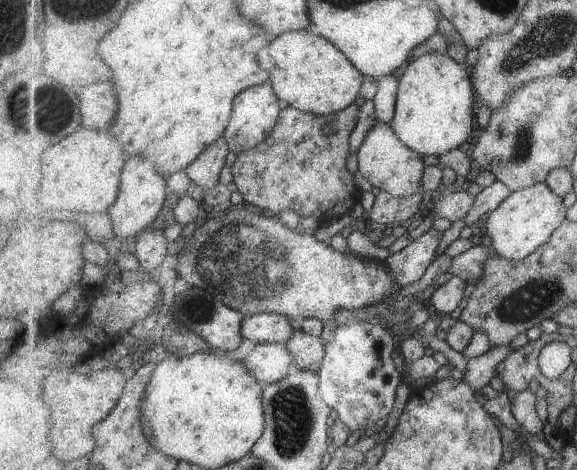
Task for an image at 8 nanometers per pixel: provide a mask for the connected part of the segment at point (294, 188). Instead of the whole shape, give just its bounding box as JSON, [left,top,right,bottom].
[231,104,359,219]

